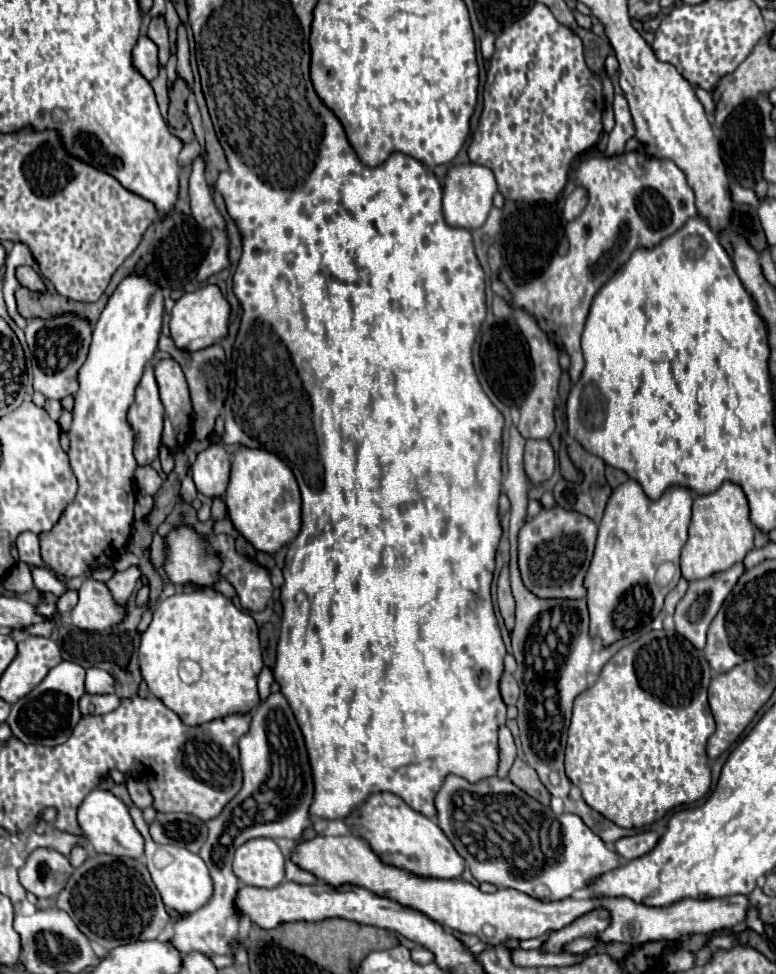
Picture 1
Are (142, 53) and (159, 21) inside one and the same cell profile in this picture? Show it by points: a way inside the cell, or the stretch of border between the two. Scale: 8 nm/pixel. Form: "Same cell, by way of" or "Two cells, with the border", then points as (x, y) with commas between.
Two cells, with the border (145, 32), (159, 47), (160, 67)

